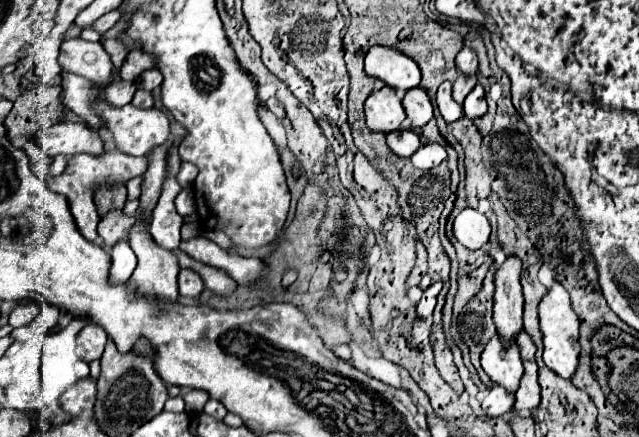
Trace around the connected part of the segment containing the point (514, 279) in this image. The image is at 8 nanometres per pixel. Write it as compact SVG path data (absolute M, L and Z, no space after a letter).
M507 258L495 272L495 306L493 320L503 344L517 338L523 328L523 292L521 292L521 260Z

